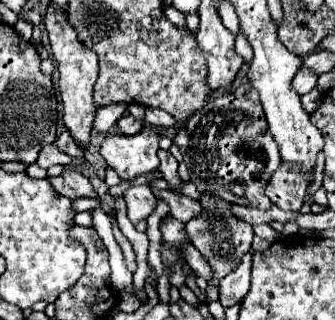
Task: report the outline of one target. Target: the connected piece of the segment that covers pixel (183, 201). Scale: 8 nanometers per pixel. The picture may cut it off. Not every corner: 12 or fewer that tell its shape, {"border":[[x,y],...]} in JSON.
{"border":[[153,188],[183,224],[197,218],[203,206],[189,196]]}

